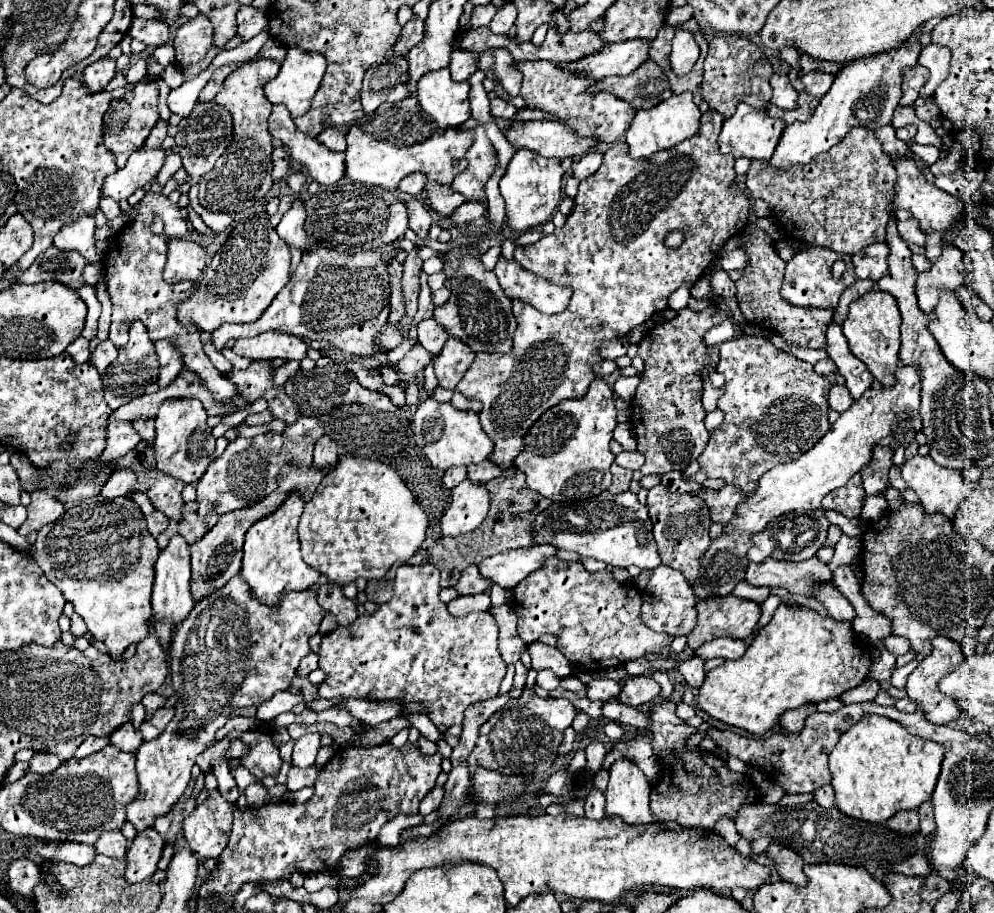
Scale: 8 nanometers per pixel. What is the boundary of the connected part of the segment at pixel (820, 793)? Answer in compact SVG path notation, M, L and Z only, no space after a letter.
M822 786L820 790L814 792L814 800L822 806L822 808L832 808L834 806L834 794L832 794L832 786Z

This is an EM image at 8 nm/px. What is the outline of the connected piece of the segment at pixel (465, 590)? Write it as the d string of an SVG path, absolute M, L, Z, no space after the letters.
M470 566L462 572L460 580L456 582L454 590L460 594L460 596L466 596L466 594L478 594L478 592L484 592L486 588L490 586L490 580L482 580L482 576L478 576L478 566Z

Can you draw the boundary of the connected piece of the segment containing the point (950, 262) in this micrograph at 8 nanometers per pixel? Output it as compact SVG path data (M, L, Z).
M944 244L940 260L934 262L928 272L918 274L916 296L920 310L932 314L940 300L940 290L958 292L968 286L968 282L968 260L964 260L964 254L958 248Z

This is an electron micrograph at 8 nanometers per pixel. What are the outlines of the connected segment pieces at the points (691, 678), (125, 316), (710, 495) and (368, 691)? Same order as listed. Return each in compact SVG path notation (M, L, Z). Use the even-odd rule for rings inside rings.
M690 658L690 660L686 660L686 662L680 662L678 664L678 672L684 676L684 680L686 680L686 684L688 686L692 686L692 688L700 688L702 686L702 682L704 682L704 678L706 678L706 672L704 672L704 658Z
M146 192L146 198L140 204L136 204L134 208L140 212L138 218L134 220L132 226L128 226L126 230L122 230L116 236L116 244L113 246L115 248L106 253L103 261L104 268L106 267L106 278L108 278L108 294L110 294L112 306L114 306L110 340L114 342L116 348L122 348L122 344L126 344L130 324L134 320L142 320L144 326L148 328L152 342L170 340L178 348L178 352L184 358L184 364L188 368L194 368L194 372L198 372L198 376L202 376L202 380L206 380L206 388L210 388L210 392L214 392L214 400L222 400L222 402L234 400L240 408L244 408L246 404L242 404L242 400L238 400L238 396L234 396L234 384L230 384L230 380L226 380L210 364L206 352L202 350L200 330L196 326L182 326L176 318L178 304L188 300L194 294L194 284L192 282L166 284L162 280L162 270L166 266L166 252L168 252L166 240L182 238L186 234L186 220L180 216L180 210L176 204L172 204L166 196L154 194L154 192ZM154 216L160 216L166 224L162 236L156 236L150 230Z
M728 484L722 486L720 490L696 490L694 494L700 496L710 508L712 522L720 522L720 524L724 524L724 520L730 518L730 512L734 512L734 504L746 498L746 494L740 488Z
M404 564L396 572L394 596L382 604L374 614L362 614L350 626L338 626L326 634L320 654L320 668L328 672L328 680L320 684L320 698L362 698L362 700L396 700L396 702L420 702L428 708L430 720L440 726L454 726L464 720L464 710L470 704L494 698L500 682L506 676L506 664L498 656L498 626L488 612L472 612L456 618L448 612L446 604L440 602L438 592L438 568L434 564L410 566Z

